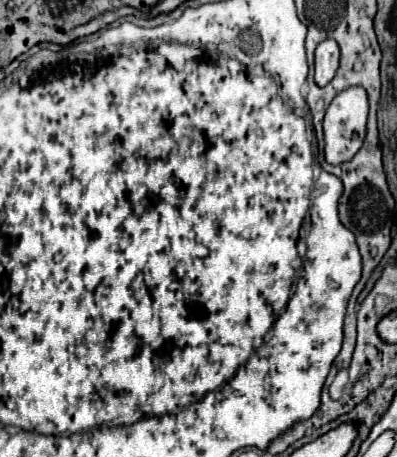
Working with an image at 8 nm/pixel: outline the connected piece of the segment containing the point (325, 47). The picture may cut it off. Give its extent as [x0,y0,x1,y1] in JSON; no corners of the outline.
[314,40,340,86]

